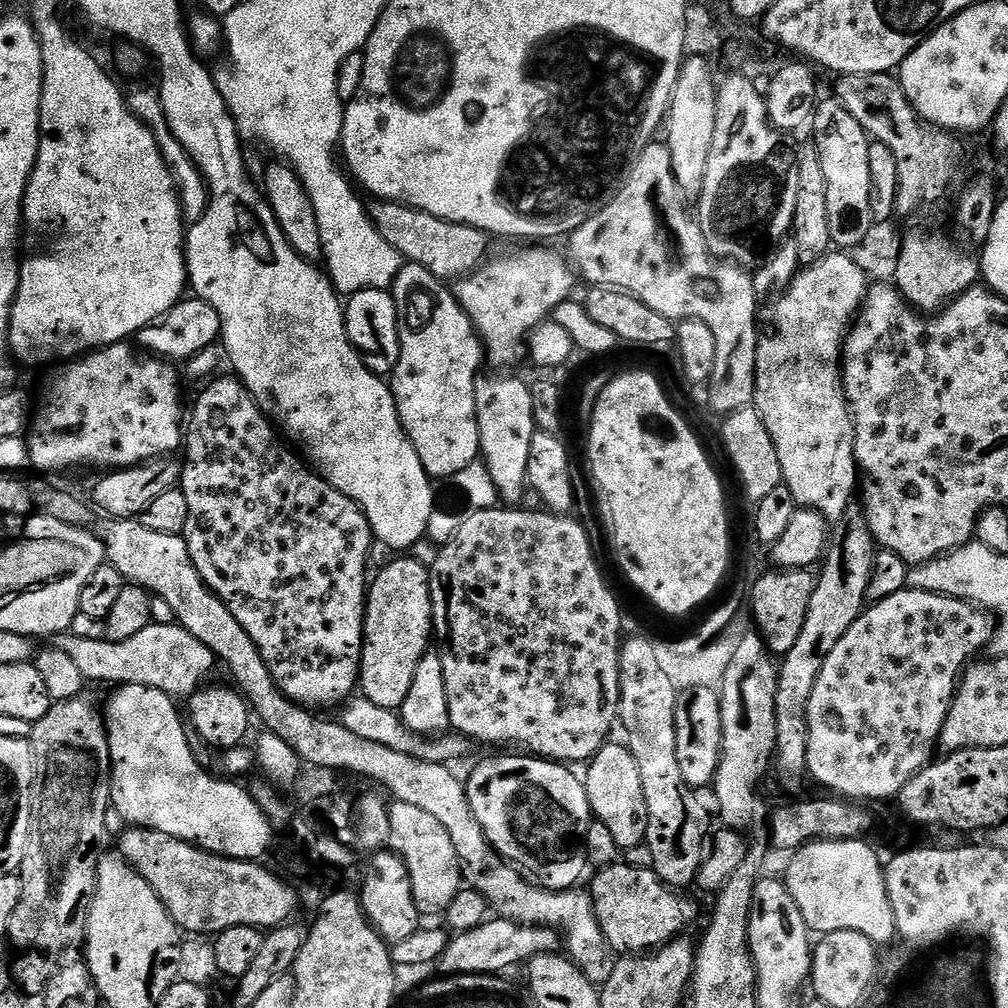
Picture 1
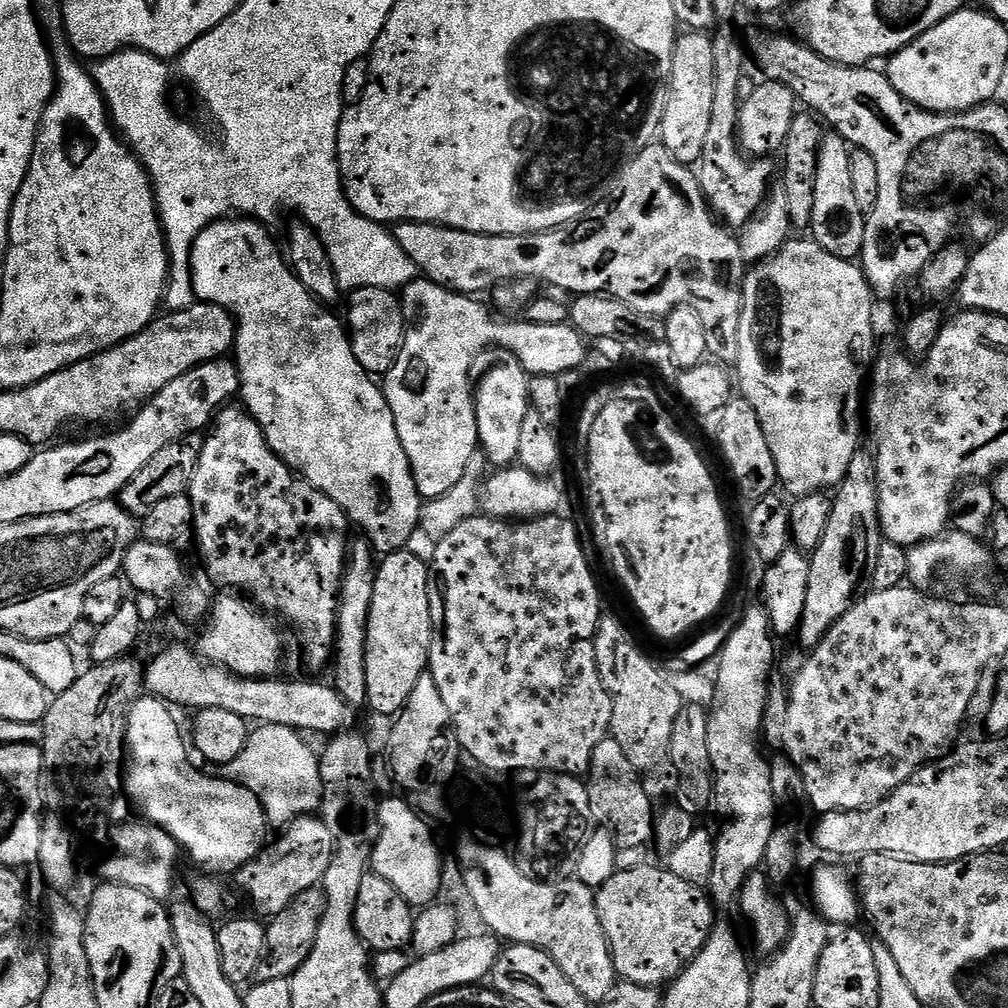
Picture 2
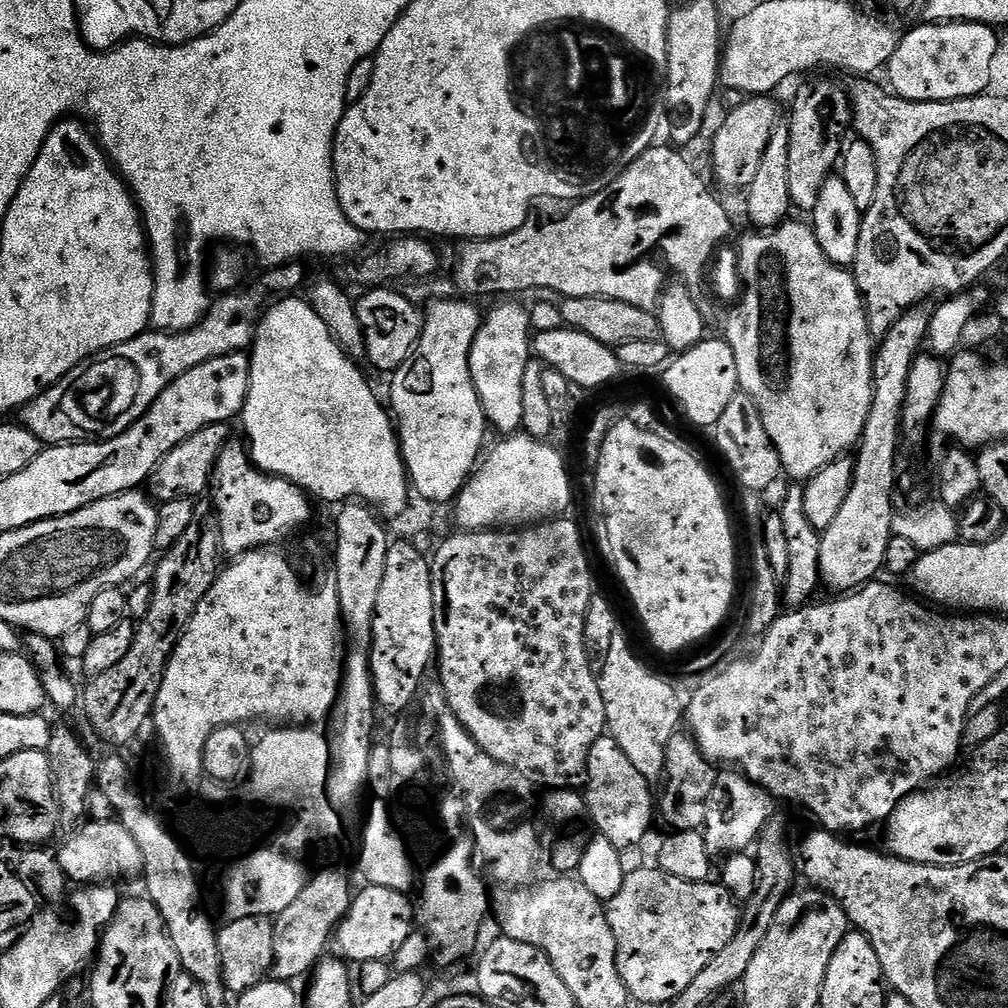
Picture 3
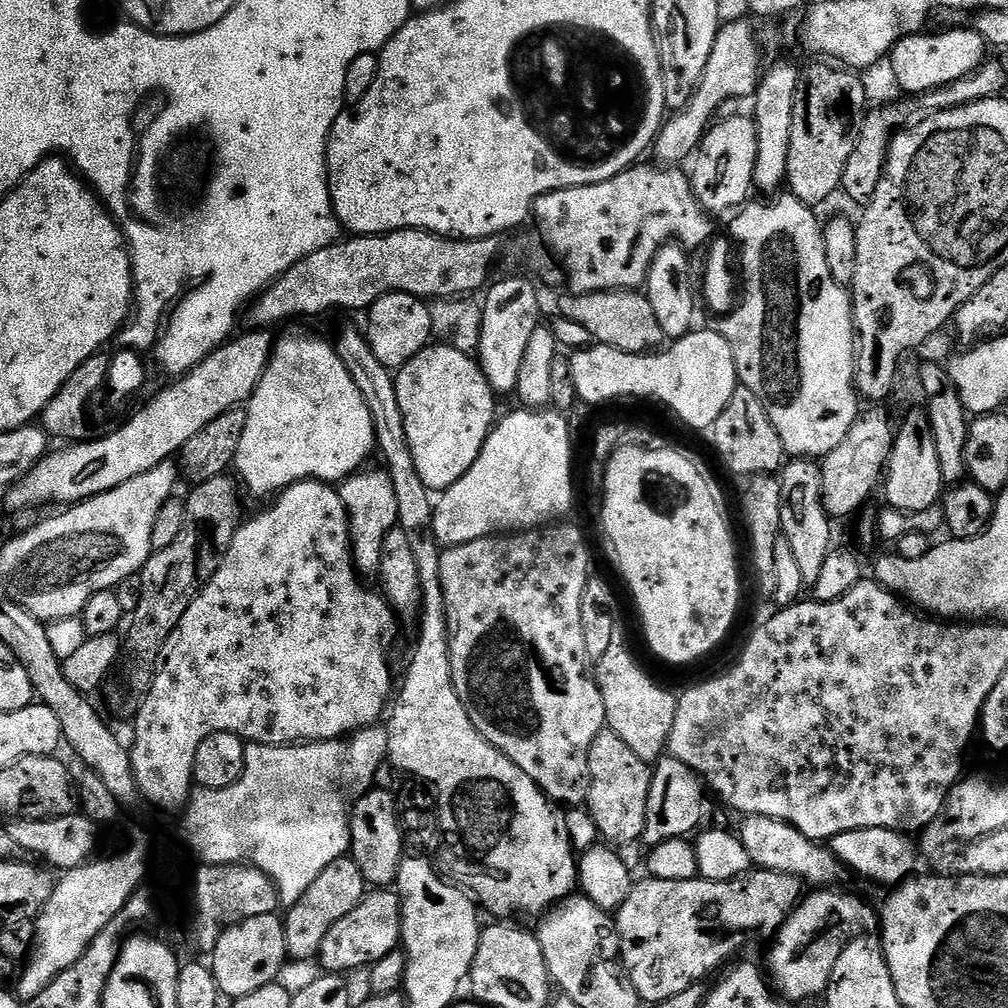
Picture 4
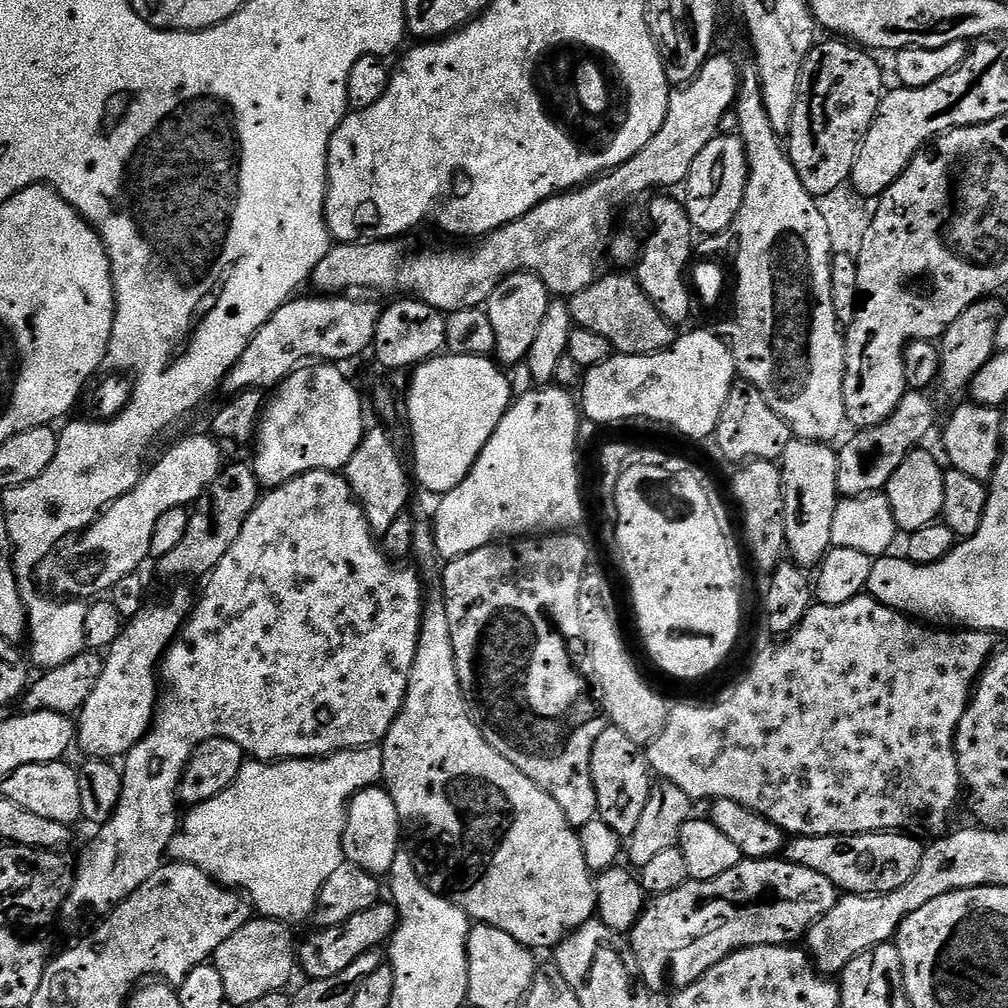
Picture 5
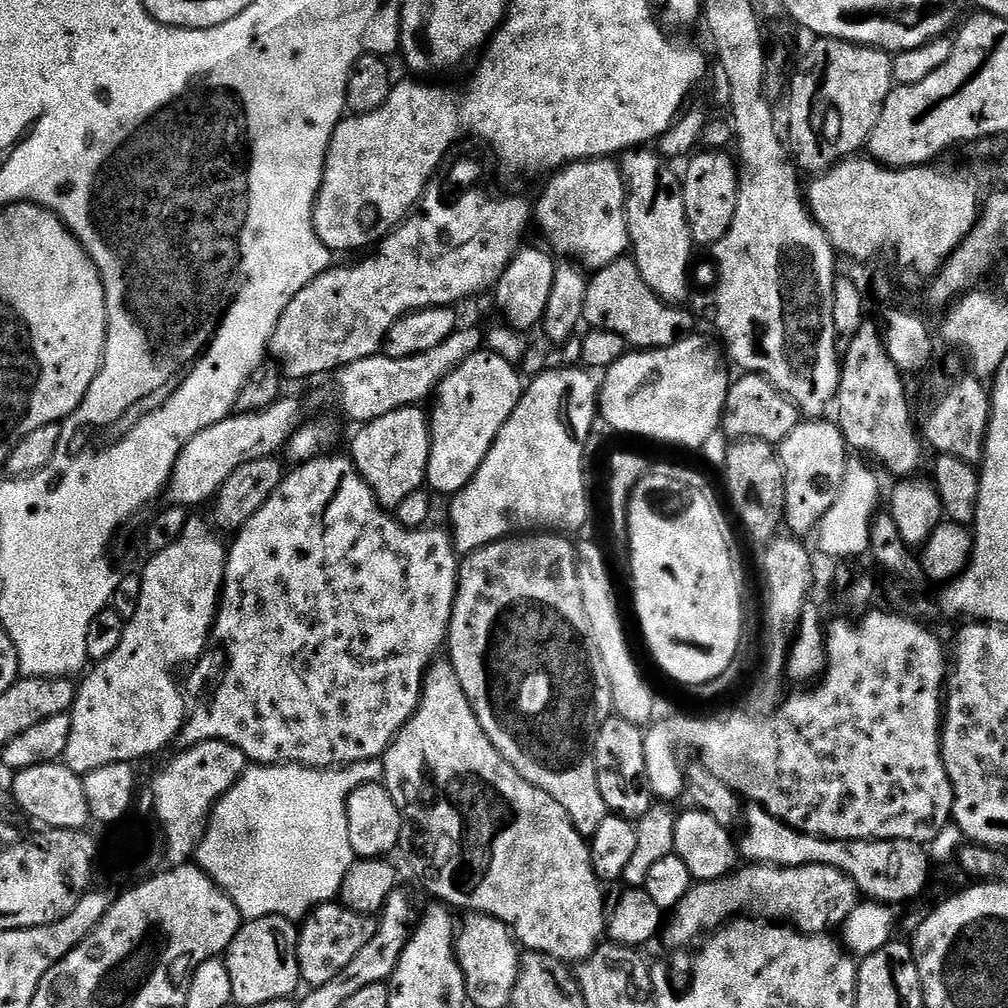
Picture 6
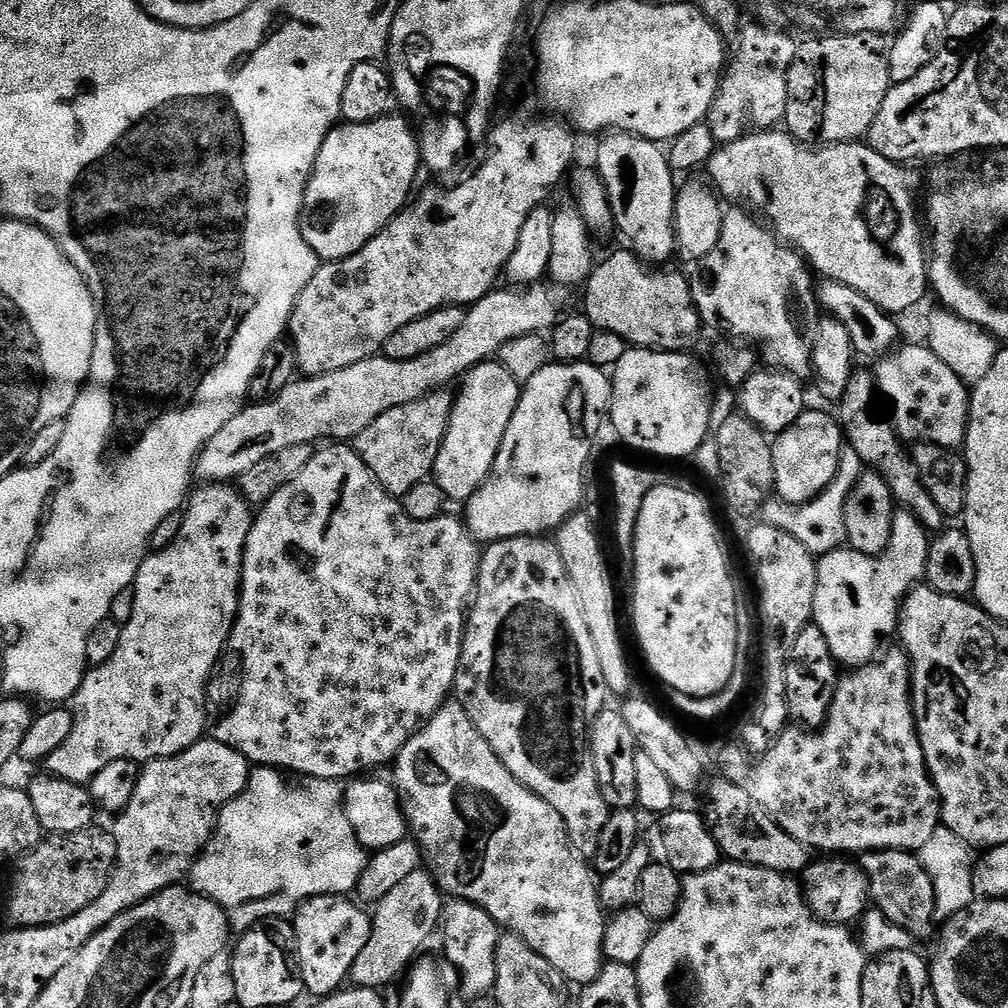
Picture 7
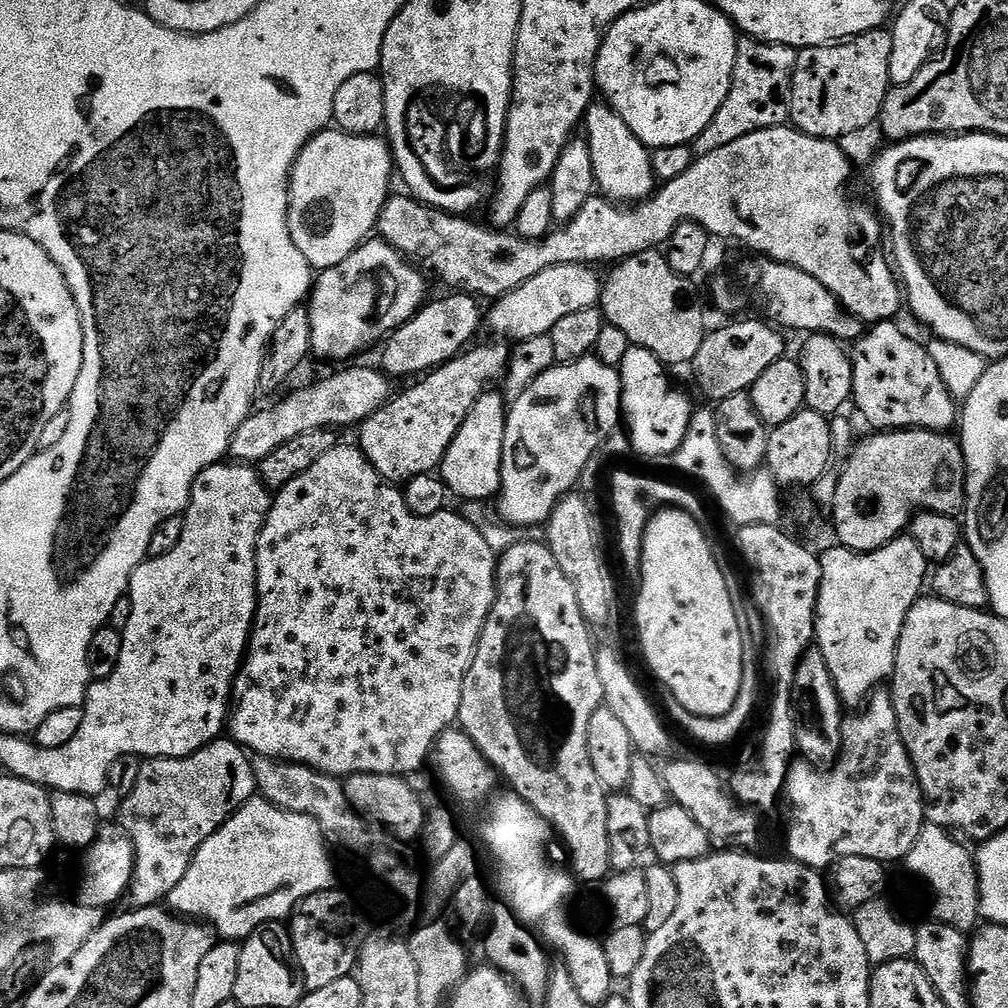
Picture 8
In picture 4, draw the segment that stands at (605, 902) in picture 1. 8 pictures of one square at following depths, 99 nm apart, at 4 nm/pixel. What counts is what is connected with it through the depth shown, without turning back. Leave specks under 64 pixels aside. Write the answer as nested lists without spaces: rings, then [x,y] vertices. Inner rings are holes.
[[[749,870],[743,876],[739,876],[736,880],[728,882],[714,882],[713,880],[694,879],[686,882],[666,882],[665,880],[654,880],[644,878],[644,881],[633,883],[630,890],[630,898],[626,898],[626,902],[614,913],[616,921],[616,929],[620,935],[620,958],[624,962],[624,969],[628,972],[630,982],[634,986],[634,990],[640,995],[641,1001],[645,1005],[654,1006],[658,1002],[666,1002],[666,998],[674,998],[674,994],[682,994],[682,990],[686,990],[691,984],[698,984],[707,981],[708,975],[715,968],[723,969],[728,959],[747,942],[748,936],[752,936],[755,932],[761,932],[767,938],[775,937],[781,926],[786,922],[786,918],[796,909],[797,904],[802,899],[802,882],[797,876],[788,876],[785,872],[766,872],[763,870]]]

